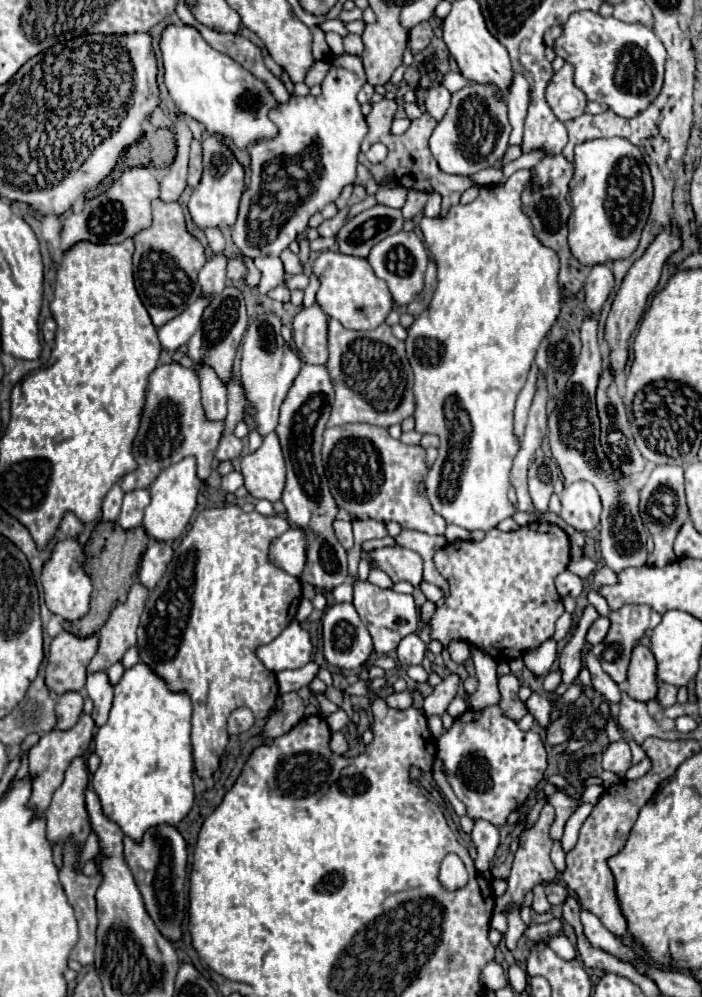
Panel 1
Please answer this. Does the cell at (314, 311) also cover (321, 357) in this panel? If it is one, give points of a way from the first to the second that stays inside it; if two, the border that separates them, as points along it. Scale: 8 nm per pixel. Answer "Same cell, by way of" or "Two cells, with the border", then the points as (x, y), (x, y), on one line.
Same cell, by way of (312, 337)

